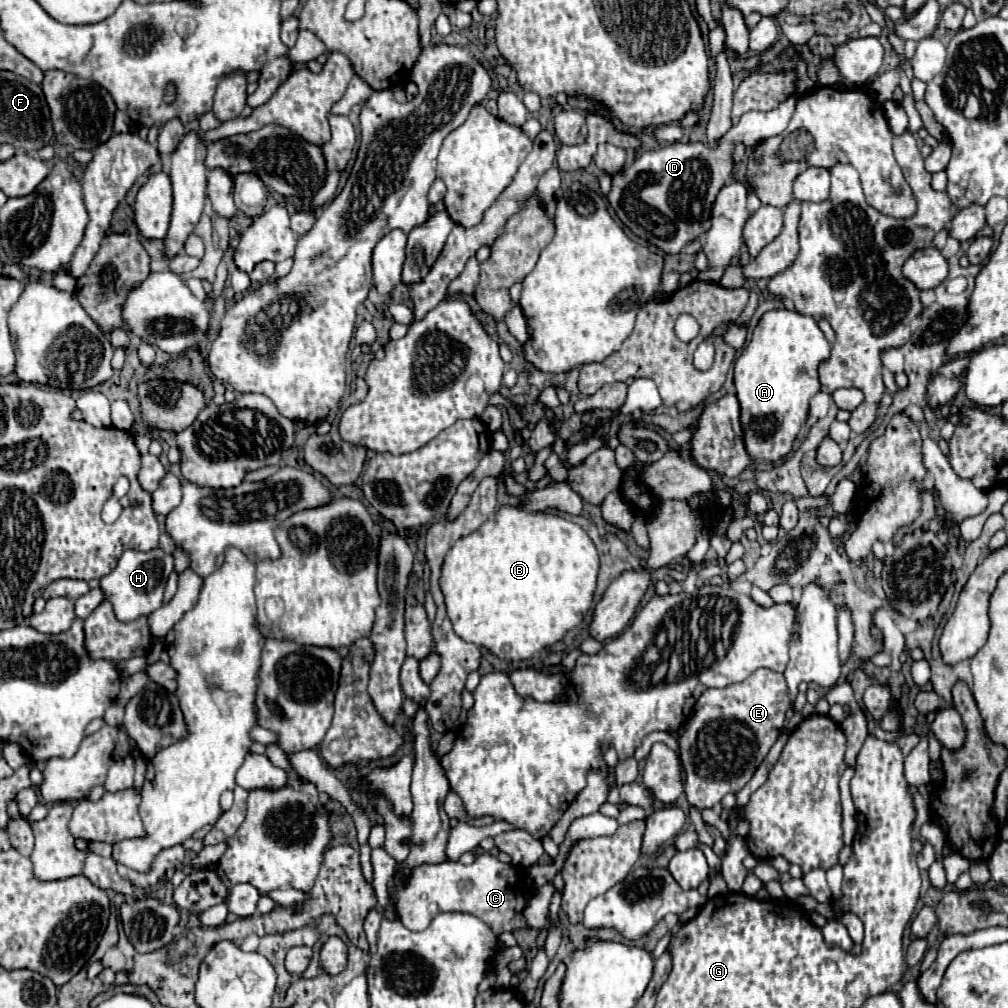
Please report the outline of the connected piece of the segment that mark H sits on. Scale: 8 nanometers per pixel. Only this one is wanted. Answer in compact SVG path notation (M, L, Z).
M127 549L121 553L117 567L101 579L101 589L105 593L105 599L111 601L119 621L133 621L135 617L149 615L161 607L163 589L171 573L173 573L173 555L161 549L151 549L147 553Z

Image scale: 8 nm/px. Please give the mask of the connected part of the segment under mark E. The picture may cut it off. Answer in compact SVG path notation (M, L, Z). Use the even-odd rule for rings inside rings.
M757 669L747 681L723 689L705 689L685 723L683 735L677 739L689 805L699 811L711 809L727 793L741 791L783 731L789 707L791 697L783 673L771 669Z

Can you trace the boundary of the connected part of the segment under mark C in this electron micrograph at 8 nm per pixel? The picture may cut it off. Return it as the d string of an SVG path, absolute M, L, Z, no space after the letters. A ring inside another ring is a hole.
M491 853L477 855L475 863L463 865L459 861L441 861L441 863L423 863L411 869L405 881L389 885L389 895L395 901L401 923L411 931L425 929L435 915L443 911L465 911L495 929L495 935L503 931L513 931L525 927L521 915L527 905L527 897L517 899L521 885L517 881L517 869L513 865L501 863Z

